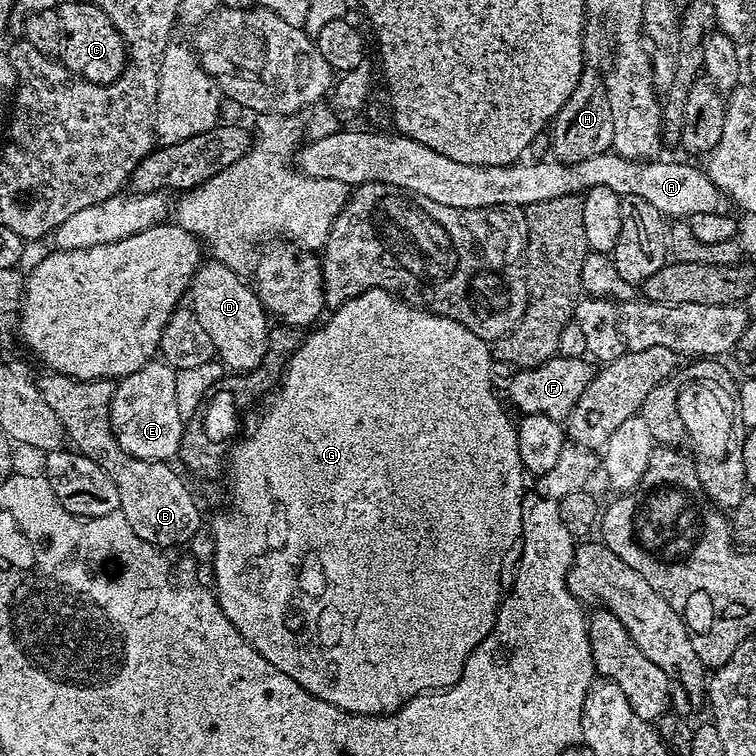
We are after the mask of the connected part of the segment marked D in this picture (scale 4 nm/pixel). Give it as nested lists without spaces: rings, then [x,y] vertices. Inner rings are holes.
[[[215,258],[209,260],[209,264],[208,261],[201,263],[192,276],[190,307],[198,322],[202,322],[202,327],[209,332],[219,363],[224,363],[228,367],[225,369],[236,374],[252,371],[267,352],[270,317],[260,305],[255,291],[244,285],[247,284],[245,277]]]

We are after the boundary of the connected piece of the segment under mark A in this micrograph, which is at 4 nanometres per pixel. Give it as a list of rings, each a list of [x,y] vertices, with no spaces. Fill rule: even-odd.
[[[609,150],[588,159],[573,162],[546,160],[524,164],[517,162],[502,167],[492,167],[492,188],[499,203],[515,204],[527,208],[534,202],[566,195],[579,195],[589,188],[602,185],[621,196],[645,198],[661,215],[672,218],[688,218],[694,213],[714,213],[721,209],[721,190],[699,165],[684,162],[630,160]],[[568,163],[568,164],[566,164]]]

